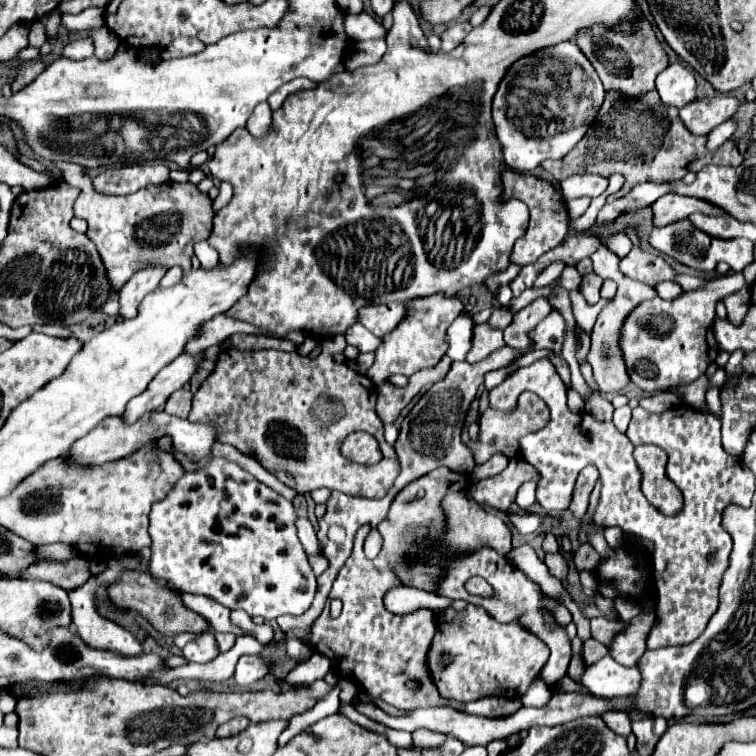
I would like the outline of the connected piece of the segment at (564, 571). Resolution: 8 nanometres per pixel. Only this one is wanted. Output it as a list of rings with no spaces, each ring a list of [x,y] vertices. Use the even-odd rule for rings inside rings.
[[[546,554],[544,564],[548,566],[550,574],[560,578],[560,580],[564,580],[568,576],[568,562],[566,562],[566,558],[562,554]]]

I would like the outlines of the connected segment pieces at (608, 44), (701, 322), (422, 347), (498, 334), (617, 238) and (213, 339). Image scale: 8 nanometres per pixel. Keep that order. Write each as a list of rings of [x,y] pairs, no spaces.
[[[636,4],[638,18],[636,22],[622,20],[614,28],[606,28],[604,24],[596,24],[588,30],[580,30],[574,42],[588,56],[592,66],[596,68],[604,88],[608,92],[620,92],[630,98],[638,98],[656,88],[656,76],[668,68],[668,54],[664,52],[660,40],[654,34],[652,24],[644,18],[640,6]]]
[[[728,272],[710,280],[704,288],[694,292],[684,292],[674,300],[654,298],[642,302],[624,324],[622,350],[628,362],[628,372],[632,374],[632,384],[646,392],[660,392],[668,386],[682,386],[694,382],[706,372],[710,364],[708,350],[708,326],[716,318],[716,304],[728,294],[744,288],[744,276],[738,272]]]
[[[434,294],[432,298],[418,298],[410,302],[408,320],[400,322],[392,334],[384,336],[384,344],[376,350],[376,360],[368,368],[368,378],[372,382],[382,384],[384,378],[390,374],[404,374],[412,376],[414,372],[434,366],[446,354],[446,330],[454,322],[454,318],[464,310],[458,298],[444,298],[442,294]]]
[[[478,324],[474,326],[474,336],[472,336],[472,348],[466,354],[468,362],[478,362],[480,358],[488,356],[490,352],[506,346],[502,338],[502,330],[492,330],[488,324]]]
[[[618,232],[605,240],[609,250],[615,253],[619,258],[626,256],[633,247],[631,240],[622,232]]]
[[[216,316],[208,322],[204,322],[198,330],[198,334],[194,334],[186,346],[184,346],[184,352],[186,354],[198,354],[200,350],[206,350],[208,346],[214,346],[214,344],[220,344],[224,342],[226,338],[234,336],[236,332],[244,332],[244,334],[270,334],[270,332],[264,332],[264,330],[258,330],[246,322],[240,322],[240,320],[234,320],[234,318],[228,318],[228,316]]]

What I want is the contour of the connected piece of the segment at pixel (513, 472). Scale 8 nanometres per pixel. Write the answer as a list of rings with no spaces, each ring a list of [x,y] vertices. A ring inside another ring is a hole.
[[[514,456],[510,460],[508,468],[502,474],[494,476],[494,478],[488,478],[488,480],[480,480],[478,484],[474,484],[470,488],[470,496],[478,504],[488,504],[488,506],[494,506],[494,508],[502,510],[502,508],[508,508],[514,502],[518,486],[526,480],[538,482],[540,474],[532,464]],[[522,472],[528,472],[528,474],[522,474]]]

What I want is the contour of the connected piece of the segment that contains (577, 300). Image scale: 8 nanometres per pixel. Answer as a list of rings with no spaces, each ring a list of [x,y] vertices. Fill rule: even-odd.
[[[572,290],[572,292],[570,292],[570,300],[572,300],[574,318],[576,318],[576,322],[578,322],[586,332],[590,332],[590,328],[594,326],[598,312],[612,302],[612,300],[600,300],[598,304],[588,304],[588,302],[584,300],[584,296],[582,296],[580,290]]]

